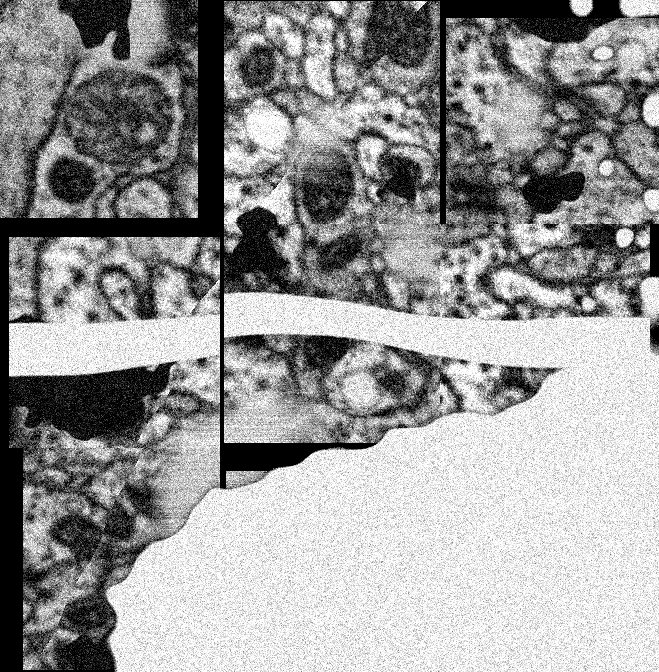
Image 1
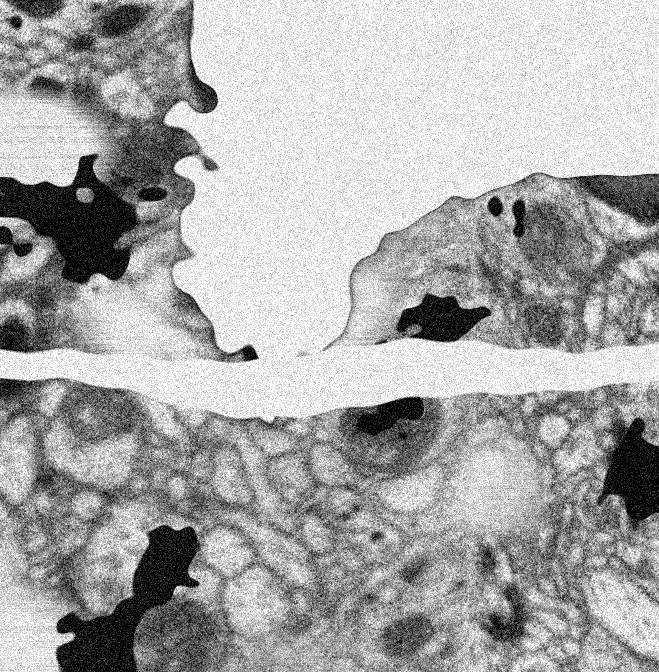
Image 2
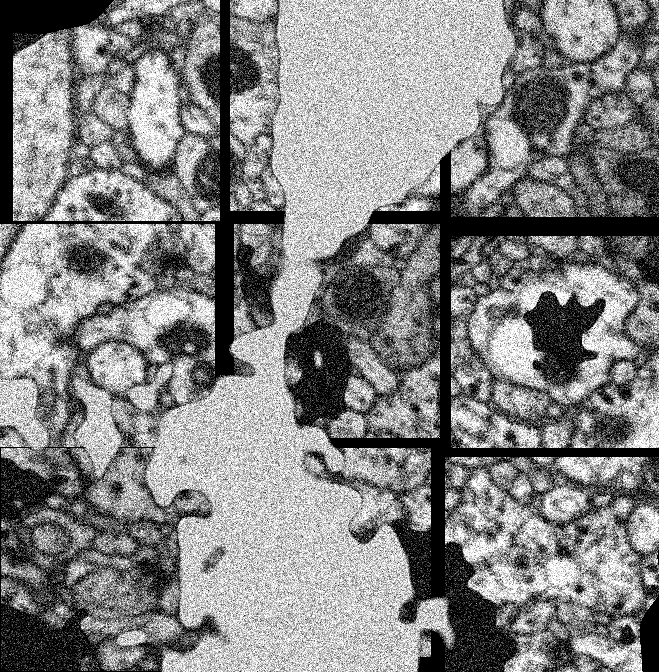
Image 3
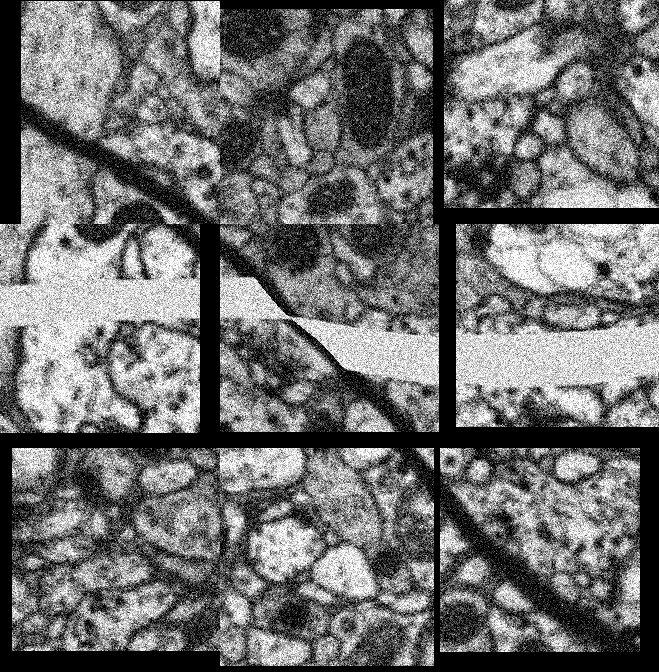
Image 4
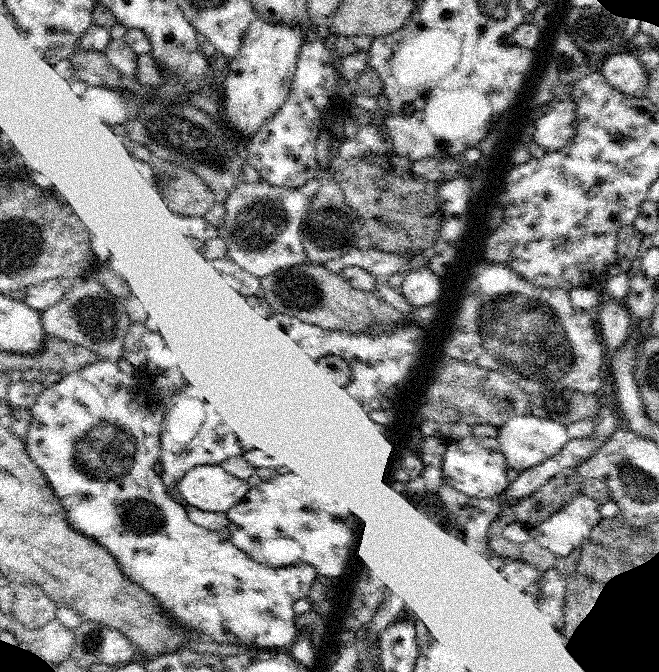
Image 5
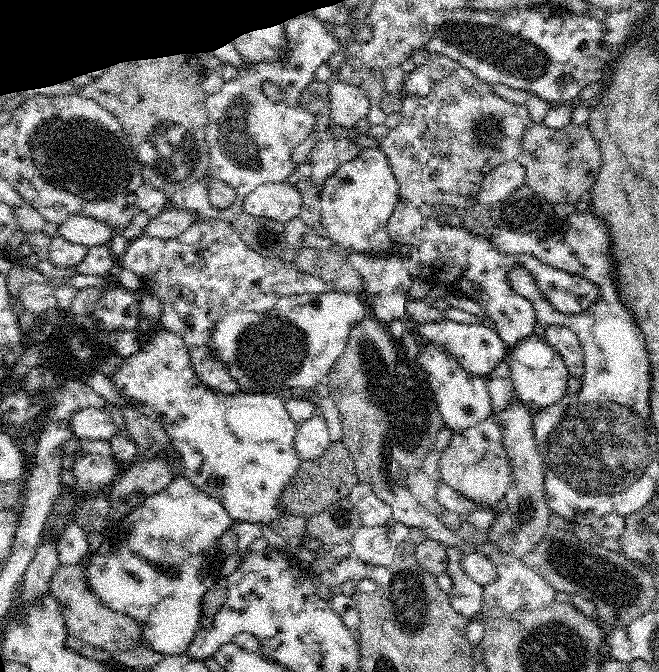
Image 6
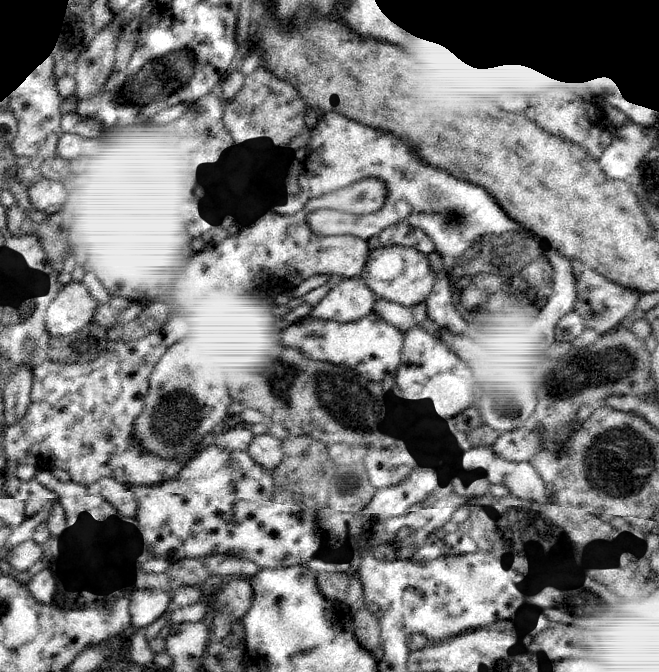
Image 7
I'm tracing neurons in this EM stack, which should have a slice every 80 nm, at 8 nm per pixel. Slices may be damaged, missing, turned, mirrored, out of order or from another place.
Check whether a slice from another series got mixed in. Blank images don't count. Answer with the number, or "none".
2

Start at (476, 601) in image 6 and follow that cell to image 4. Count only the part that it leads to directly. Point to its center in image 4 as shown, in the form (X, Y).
(290, 126)

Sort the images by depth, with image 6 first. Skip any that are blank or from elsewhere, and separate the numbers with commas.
6, 7, 1, 4, 5, 3

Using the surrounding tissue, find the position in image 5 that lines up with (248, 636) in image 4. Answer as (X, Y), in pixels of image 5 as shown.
(539, 542)

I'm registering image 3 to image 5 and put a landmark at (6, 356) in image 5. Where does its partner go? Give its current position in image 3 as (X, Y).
(130, 127)

